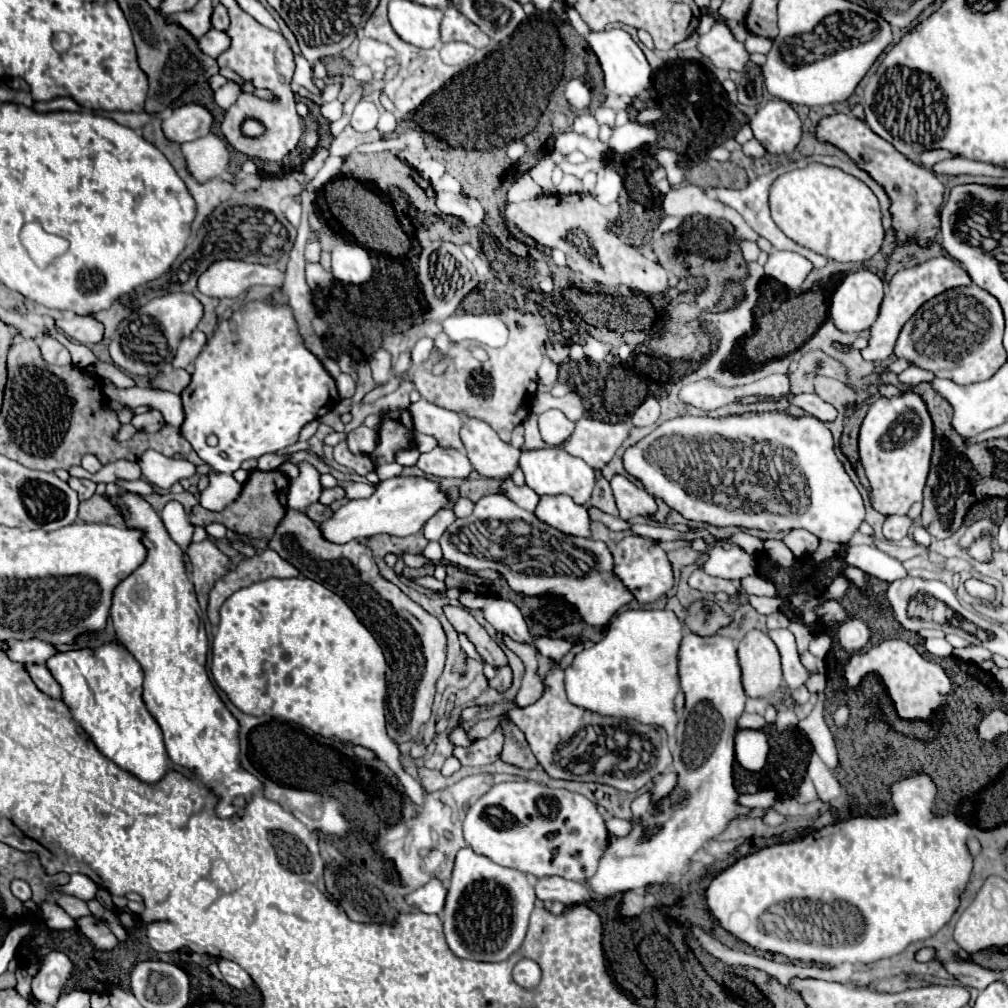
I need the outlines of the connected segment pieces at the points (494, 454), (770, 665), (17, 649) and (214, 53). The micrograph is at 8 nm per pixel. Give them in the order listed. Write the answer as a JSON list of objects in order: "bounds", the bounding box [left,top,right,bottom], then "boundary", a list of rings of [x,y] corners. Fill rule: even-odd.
[{"bounds":[459,414,519,478],"boundary":[[[461,414],[463,426],[459,430],[461,442],[465,446],[471,466],[487,478],[505,478],[511,476],[519,462],[519,450],[511,444],[505,444],[489,424],[479,418]]]},{"bounds":[739,630,783,698],"boundary":[[[749,630],[745,638],[739,642],[739,664],[743,670],[743,688],[751,698],[767,698],[777,692],[783,682],[779,650],[775,642],[761,630]]]},{"bounds":[9,640,57,666],"boundary":[[[27,640],[27,642],[11,642],[9,644],[9,658],[13,662],[21,662],[25,666],[29,664],[45,664],[51,656],[57,654],[57,648],[53,644],[47,644],[43,640]]]},{"bounds":[199,30,231,58],"boundary":[[[209,30],[203,38],[199,38],[199,48],[211,58],[219,58],[219,54],[223,54],[229,46],[231,46],[231,38],[227,32],[221,30]]]}]

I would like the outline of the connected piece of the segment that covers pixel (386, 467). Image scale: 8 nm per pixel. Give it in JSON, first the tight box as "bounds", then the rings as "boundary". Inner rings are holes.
{"bounds":[375,462,405,480],"boundary":[[[391,462],[391,464],[381,464],[381,466],[377,466],[377,470],[375,470],[375,472],[377,472],[379,480],[387,480],[387,478],[399,476],[403,470],[405,470],[405,466]]]}

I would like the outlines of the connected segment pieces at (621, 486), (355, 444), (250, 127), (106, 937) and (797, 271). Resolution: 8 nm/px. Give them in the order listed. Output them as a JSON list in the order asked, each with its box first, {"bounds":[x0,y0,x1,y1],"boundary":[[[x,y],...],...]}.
[{"bounds":[613,474,657,520],"boundary":[[[621,474],[613,476],[613,492],[621,520],[631,520],[639,514],[655,514],[657,510],[653,496],[647,494],[643,488],[637,488]]]},{"bounds":[347,424,377,454],"boundary":[[[363,424],[363,426],[355,428],[353,432],[349,432],[347,442],[349,442],[349,450],[353,454],[371,454],[377,446],[377,434]]]},{"bounds":[241,119,265,138],"boundary":[[[252,119],[243,122],[241,130],[245,136],[251,138],[259,137],[265,132],[263,125]]]},{"bounds":[77,916,117,950],"boundary":[[[85,916],[85,918],[77,920],[77,926],[93,942],[95,948],[111,950],[117,946],[117,938],[113,936],[113,932],[103,922],[97,922],[93,916]]]},{"bounds":[765,250,813,292],"boundary":[[[791,250],[773,252],[765,264],[765,274],[783,282],[791,292],[795,292],[803,284],[811,270],[813,264],[805,256]]]}]

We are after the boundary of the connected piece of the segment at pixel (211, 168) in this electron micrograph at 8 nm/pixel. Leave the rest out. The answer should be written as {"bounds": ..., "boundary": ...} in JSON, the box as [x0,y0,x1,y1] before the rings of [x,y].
{"bounds":[181,134,229,182],"boundary":[[[215,134],[181,144],[181,150],[197,182],[207,182],[211,176],[221,176],[229,166],[227,144]]]}

